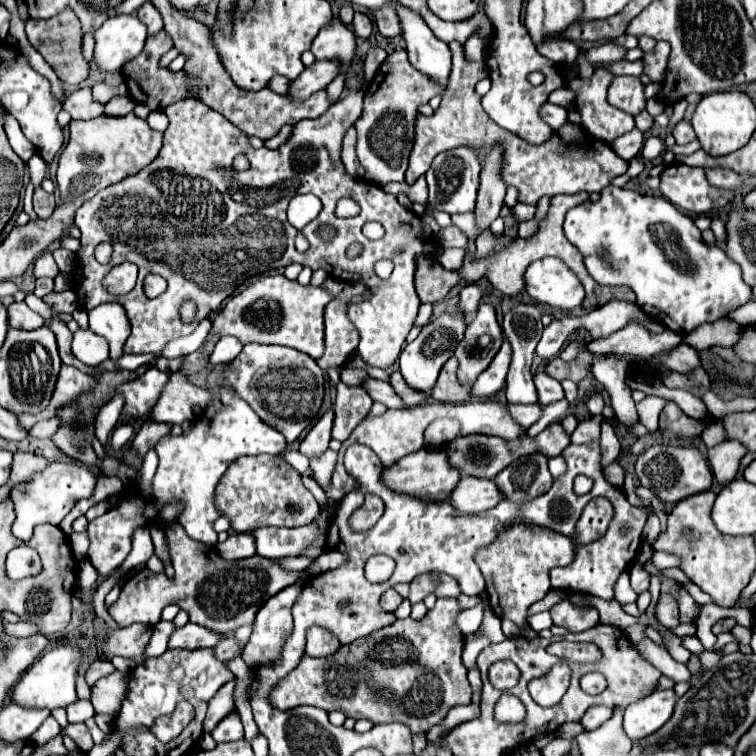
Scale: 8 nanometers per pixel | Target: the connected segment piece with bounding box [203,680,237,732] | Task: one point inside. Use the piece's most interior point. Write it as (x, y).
(223, 702)

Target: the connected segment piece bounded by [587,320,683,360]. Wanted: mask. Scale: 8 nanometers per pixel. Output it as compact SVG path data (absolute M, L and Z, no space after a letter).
M633 320L625 328L613 332L609 338L599 338L589 342L587 350L601 352L601 354L629 354L629 356L649 360L653 358L653 354L671 350L681 342L683 338L679 334L673 334L669 328L655 334L647 330L641 322Z

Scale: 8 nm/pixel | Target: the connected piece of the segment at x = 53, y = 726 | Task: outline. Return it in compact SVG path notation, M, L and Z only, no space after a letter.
M49 716L49 718L41 724L41 728L39 728L37 732L33 732L31 742L33 742L35 746L41 746L41 744L45 744L47 740L51 740L53 736L57 736L59 732L61 732L61 728L59 728L57 720L55 720L53 716Z

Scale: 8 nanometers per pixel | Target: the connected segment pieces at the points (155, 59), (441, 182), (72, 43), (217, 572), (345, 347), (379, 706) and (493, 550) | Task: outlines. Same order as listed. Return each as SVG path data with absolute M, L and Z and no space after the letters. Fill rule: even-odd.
M161 30L161 32L157 32L157 36L147 38L147 44L145 44L141 56L129 60L129 64L125 64L125 68L121 68L127 88L129 88L129 96L133 96L141 104L149 106L151 110L165 110L169 104L175 104L185 98L195 98L193 92L189 92L185 88L185 70L173 72L169 68L159 66L159 58L165 52L169 52L171 46L173 46L173 40L169 40L169 34L165 30ZM137 94L139 94L139 98L137 98Z
M453 148L449 152L441 152L435 156L427 176L429 184L429 202L437 210L445 210L447 214L455 212L469 212L475 208L475 198L477 198L477 186L479 186L479 172L481 172L481 162L479 162L479 150L481 148Z
M65 8L57 16L49 20L27 20L25 22L25 32L33 48L47 60L47 64L55 70L61 82L67 84L81 84L89 76L89 62L83 58L83 32L81 32L81 22L77 16L73 16L71 8Z
M171 524L165 530L165 536L169 538L175 576L169 578L163 572L155 574L151 570L145 570L143 574L141 570L135 572L121 588L119 600L109 608L111 618L119 626L129 626L133 622L155 626L159 622L161 610L167 604L177 604L189 612L191 622L211 628L219 634L229 634L243 624L251 624L257 608L261 608L261 604L265 604L265 600L275 596L281 588L295 584L297 580L305 582L309 576L313 576L309 570L285 570L277 560L263 556L233 560L225 564L215 548L209 550L205 544L191 540L181 524Z
M345 282L343 292L331 300L325 308L325 352L317 360L317 364L325 368L337 368L341 370L351 352L357 350L359 346L359 332L349 320L347 308L349 300L353 296L361 296L367 290L365 284L361 282Z
M437 598L437 604L427 612L423 620L395 620L393 624L361 640L355 640L353 644L343 644L329 658L309 658L305 654L299 666L275 684L275 688L269 692L269 702L277 710L291 710L303 704L311 704L323 710L341 710L345 716L355 720L369 718L375 724L403 722L411 728L413 734L423 734L439 720L443 720L449 708L471 702L471 684L467 680L467 668L461 660L463 638L455 626L455 616L459 610L461 608L455 598Z
M519 524L501 532L501 536L489 548L479 550L475 556L475 562L487 582L488 601L493 612L499 618L509 618L515 622L521 636L539 638L539 634L527 626L527 610L533 602L541 600L551 590L549 570L555 566L571 564L573 552L573 540L549 528Z

